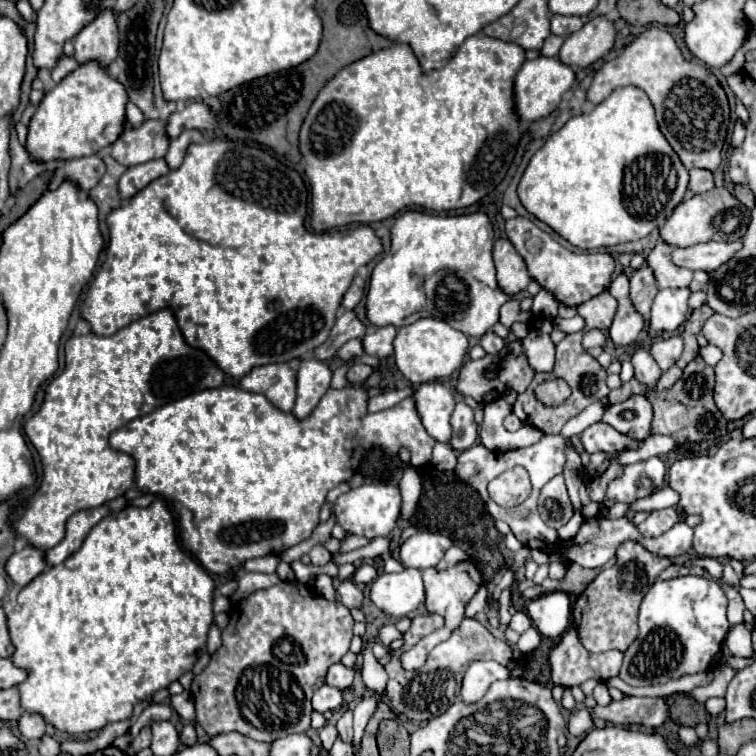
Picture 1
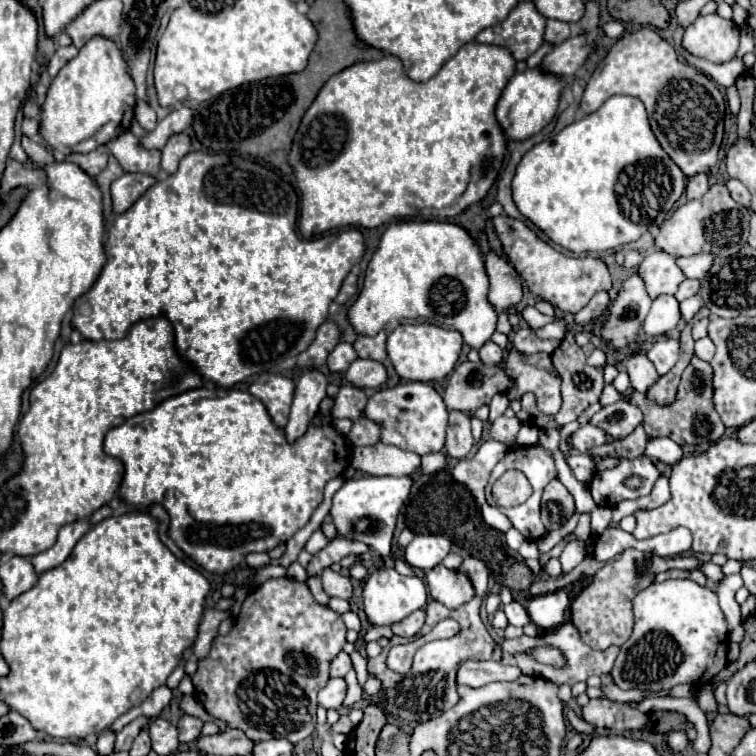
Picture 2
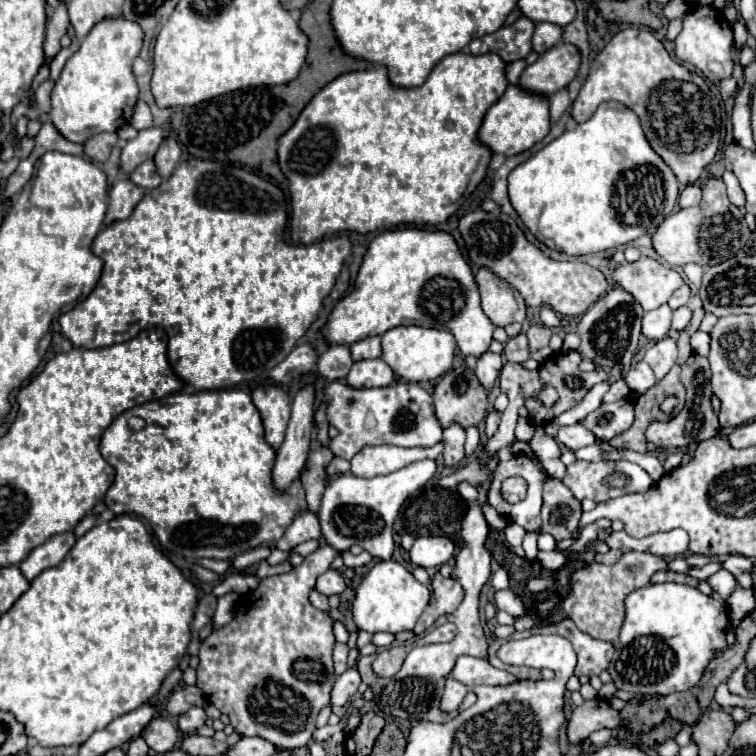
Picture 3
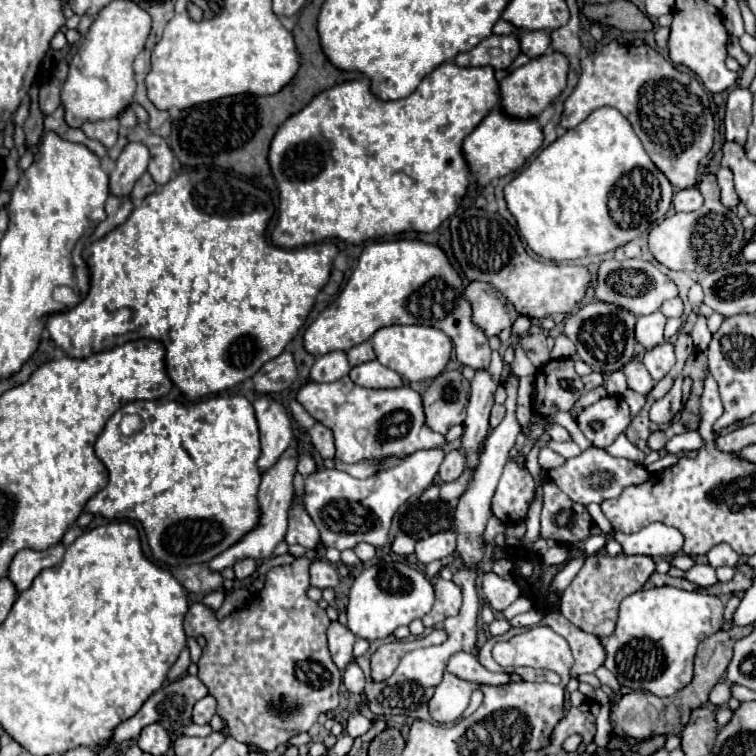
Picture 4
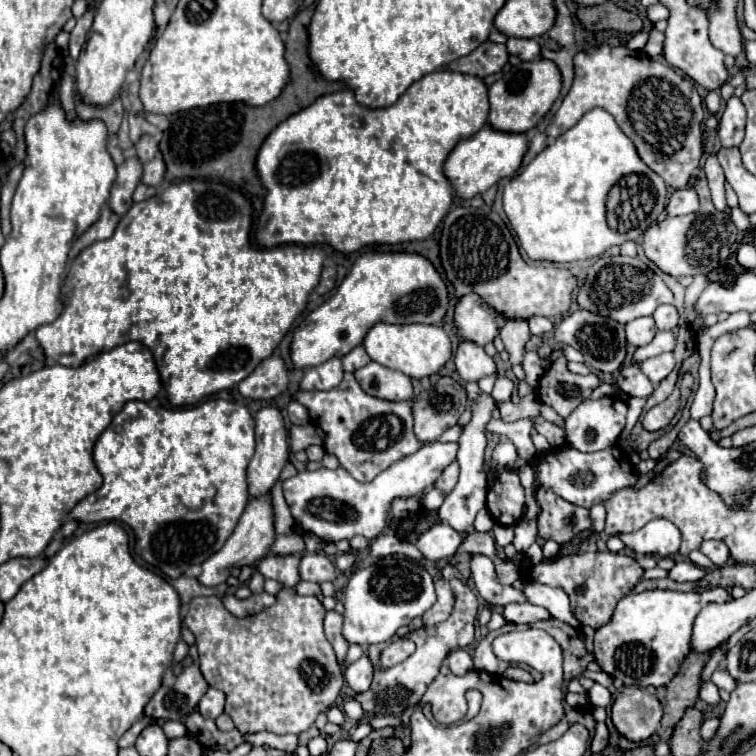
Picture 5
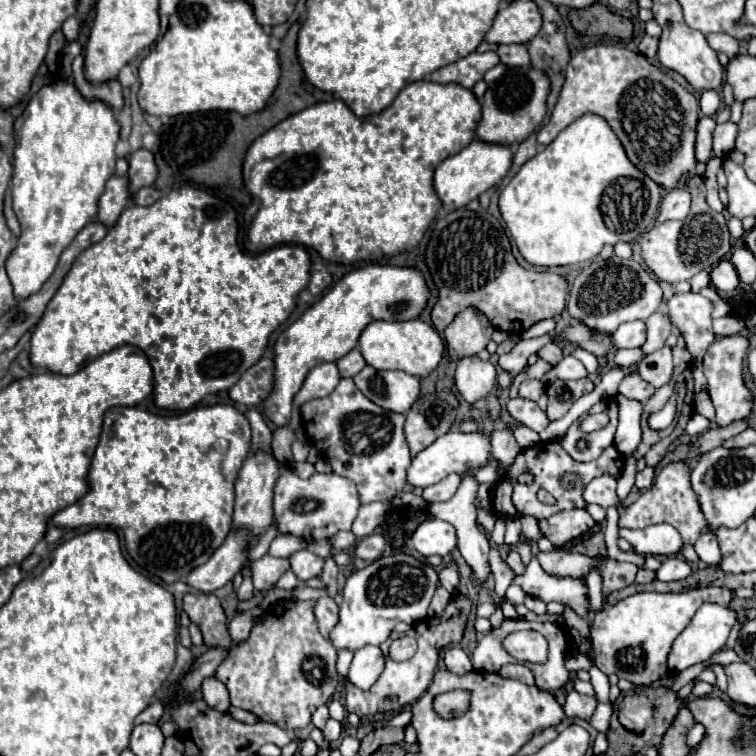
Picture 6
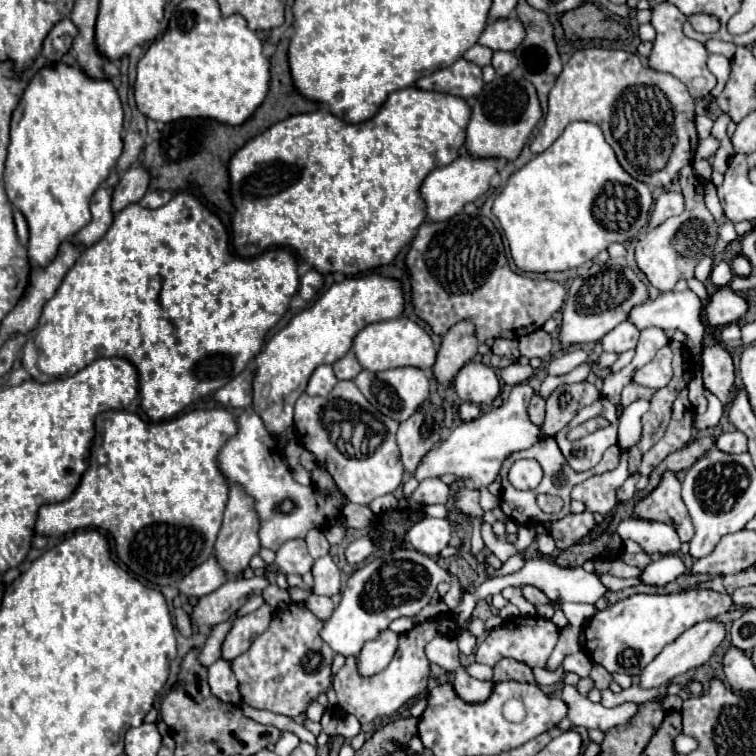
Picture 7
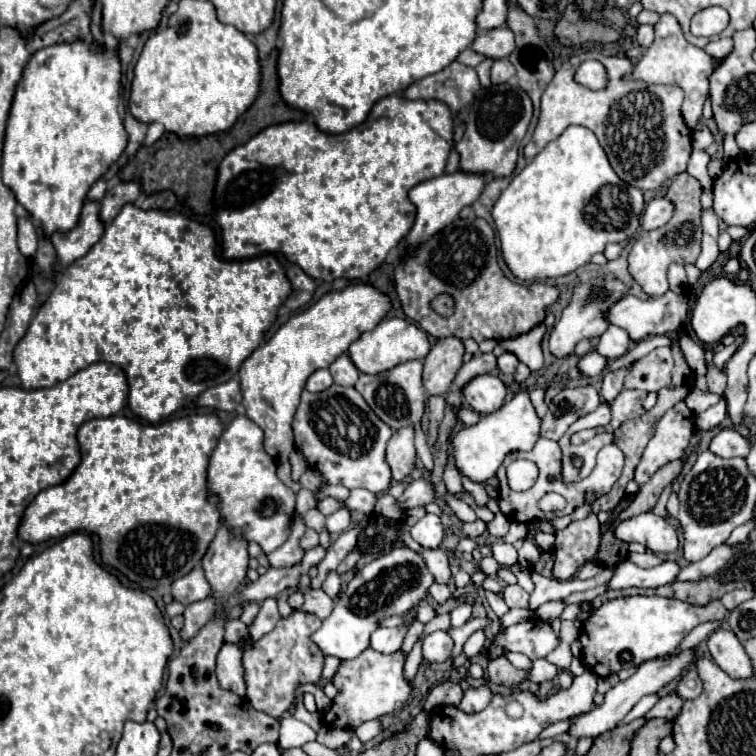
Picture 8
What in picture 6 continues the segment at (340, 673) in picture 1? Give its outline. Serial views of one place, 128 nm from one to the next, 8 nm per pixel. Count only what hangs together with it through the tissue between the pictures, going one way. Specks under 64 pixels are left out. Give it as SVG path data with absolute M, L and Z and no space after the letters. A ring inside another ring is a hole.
M320 597L316 600L314 614L316 620L318 620L319 630L324 636L328 636L328 632L336 624L336 610L338 610L338 606L331 597Z

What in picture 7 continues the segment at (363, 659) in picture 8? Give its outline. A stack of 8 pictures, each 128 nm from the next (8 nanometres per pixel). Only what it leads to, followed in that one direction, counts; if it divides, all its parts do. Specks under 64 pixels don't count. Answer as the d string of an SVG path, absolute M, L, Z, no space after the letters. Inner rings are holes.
M440 616L438 622L424 622L414 626L410 632L400 634L398 650L392 658L392 662L378 672L376 676L360 676L356 670L356 658L346 658L346 664L340 668L340 672L334 676L334 690L338 694L338 714L352 714L360 720L360 724L368 724L374 718L380 716L392 716L400 706L404 706L408 700L418 696L426 690L428 674L430 674L430 662L424 656L424 646L436 636L436 634L456 634L456 622L450 616Z

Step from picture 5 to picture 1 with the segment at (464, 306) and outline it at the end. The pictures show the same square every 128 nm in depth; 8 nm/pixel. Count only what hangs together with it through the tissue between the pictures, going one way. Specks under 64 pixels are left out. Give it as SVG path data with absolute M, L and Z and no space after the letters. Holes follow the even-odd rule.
M498 240L494 244L494 266L498 286L504 294L514 296L528 286L530 276L526 272L526 264L508 240Z

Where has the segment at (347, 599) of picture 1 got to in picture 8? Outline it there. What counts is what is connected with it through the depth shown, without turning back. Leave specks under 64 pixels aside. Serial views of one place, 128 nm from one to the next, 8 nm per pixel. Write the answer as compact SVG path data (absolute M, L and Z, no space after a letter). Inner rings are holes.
M302 488L302 490L298 492L298 496L296 496L296 512L302 516L306 510L310 510L310 508L314 508L314 506L316 506L316 500L314 500L312 492L306 490L306 488ZM298 518L294 528L292 528L290 538L280 548L276 548L274 552L268 554L268 562L270 562L272 568L288 568L288 566L294 566L294 564L298 564L302 560L304 550L298 546L298 538L302 536L304 528L306 526L304 526L302 518Z

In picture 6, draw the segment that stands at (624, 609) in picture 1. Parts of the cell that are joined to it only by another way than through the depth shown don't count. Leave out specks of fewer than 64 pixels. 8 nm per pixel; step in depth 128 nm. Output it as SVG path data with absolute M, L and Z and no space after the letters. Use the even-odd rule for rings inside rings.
M562 550L538 552L538 560L540 560L542 568L550 574L576 576L576 578L586 578L590 566L594 564L594 558L590 558L590 556L574 554L574 552L562 552ZM606 558L600 570L604 576L604 596L606 596L614 590L630 586L634 582L638 566L630 564L630 562L614 562L614 560Z

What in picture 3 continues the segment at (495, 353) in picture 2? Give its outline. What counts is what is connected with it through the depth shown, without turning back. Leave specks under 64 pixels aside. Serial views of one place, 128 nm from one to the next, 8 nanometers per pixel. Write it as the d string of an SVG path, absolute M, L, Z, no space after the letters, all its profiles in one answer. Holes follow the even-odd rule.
M490 350L486 354L482 354L478 358L478 364L476 364L476 378L480 380L482 388L486 392L492 392L498 376L500 376L500 370L502 370L502 356L500 354L492 354Z

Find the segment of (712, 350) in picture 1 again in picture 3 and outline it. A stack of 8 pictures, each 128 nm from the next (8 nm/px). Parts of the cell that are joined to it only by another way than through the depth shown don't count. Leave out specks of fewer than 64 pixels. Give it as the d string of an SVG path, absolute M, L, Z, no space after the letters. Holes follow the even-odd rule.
M694 332L692 334L692 348L696 354L708 356L708 344L710 344L710 336L706 332Z

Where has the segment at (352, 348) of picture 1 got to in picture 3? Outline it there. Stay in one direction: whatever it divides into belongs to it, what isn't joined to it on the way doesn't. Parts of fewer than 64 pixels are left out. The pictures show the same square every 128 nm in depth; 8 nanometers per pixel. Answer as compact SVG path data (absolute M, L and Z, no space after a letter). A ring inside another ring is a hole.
M330 346L318 358L318 374L326 380L342 380L348 376L354 360L350 358L350 350L346 346Z

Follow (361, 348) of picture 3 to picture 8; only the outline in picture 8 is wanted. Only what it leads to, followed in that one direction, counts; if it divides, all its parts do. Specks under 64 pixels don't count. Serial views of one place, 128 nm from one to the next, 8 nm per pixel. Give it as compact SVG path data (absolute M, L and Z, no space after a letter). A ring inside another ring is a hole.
M348 354L338 356L338 358L330 364L328 370L332 372L334 382L340 384L340 386L354 386L356 380L358 380L358 376L360 376L360 372L356 370L356 366L350 362Z

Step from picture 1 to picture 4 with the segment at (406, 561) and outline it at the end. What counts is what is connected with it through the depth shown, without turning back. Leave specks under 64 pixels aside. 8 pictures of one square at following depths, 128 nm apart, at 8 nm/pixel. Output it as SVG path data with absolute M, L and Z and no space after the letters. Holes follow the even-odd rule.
M456 530L436 532L430 538L416 542L416 556L422 564L430 564L456 550Z

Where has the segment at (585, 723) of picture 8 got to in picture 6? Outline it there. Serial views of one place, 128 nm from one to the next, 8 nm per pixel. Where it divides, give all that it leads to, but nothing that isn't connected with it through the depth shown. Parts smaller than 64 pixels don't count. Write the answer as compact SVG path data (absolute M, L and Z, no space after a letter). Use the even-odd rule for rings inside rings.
M704 604L694 614L688 628L674 640L672 650L668 654L668 662L666 662L668 670L670 672L682 672L682 670L686 670L686 668L690 668L694 664L700 664L700 662L708 660L714 652L718 652L724 646L724 642L726 642L726 638L728 638L734 624L736 624L736 612L734 610L722 608L718 604Z

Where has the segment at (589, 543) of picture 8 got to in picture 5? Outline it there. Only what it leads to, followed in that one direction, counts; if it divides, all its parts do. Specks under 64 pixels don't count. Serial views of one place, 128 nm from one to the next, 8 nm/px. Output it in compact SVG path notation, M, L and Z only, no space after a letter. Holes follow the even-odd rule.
M542 488L542 512L538 516L538 536L542 540L554 540L564 544L576 534L592 528L592 520L586 508L574 506L550 488Z

